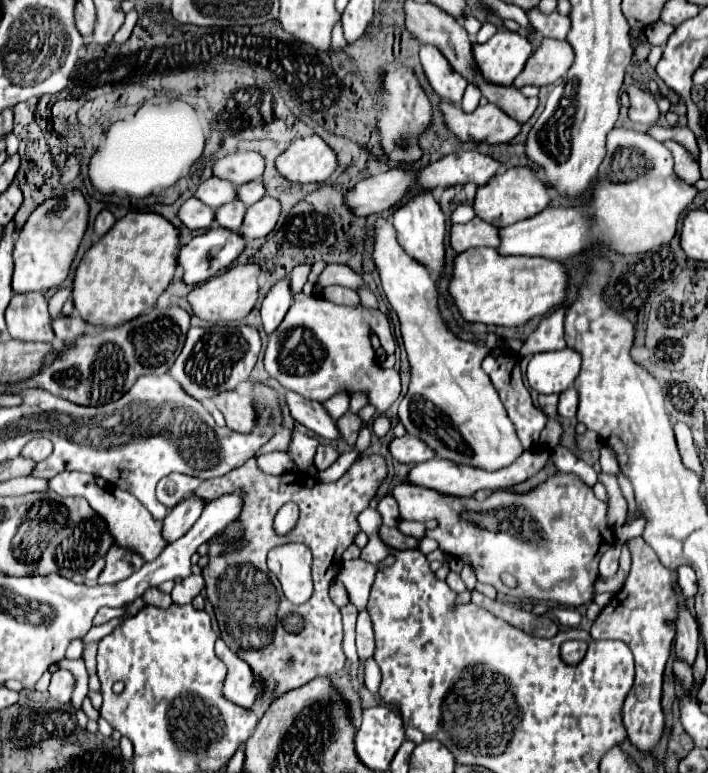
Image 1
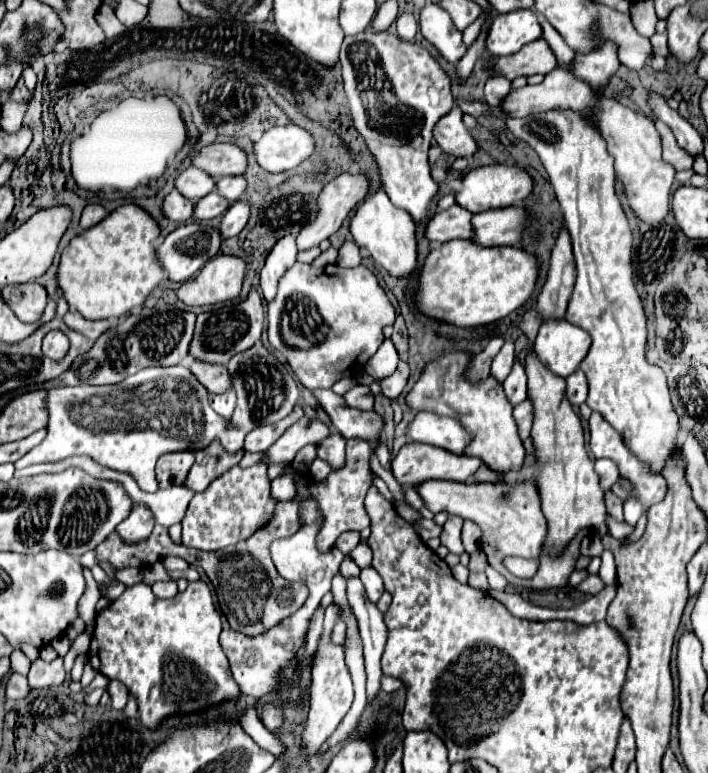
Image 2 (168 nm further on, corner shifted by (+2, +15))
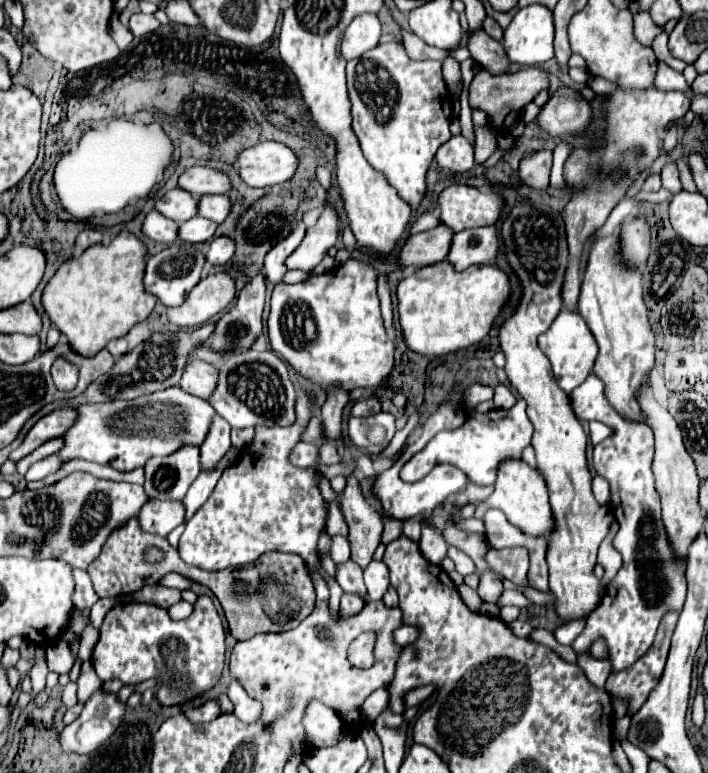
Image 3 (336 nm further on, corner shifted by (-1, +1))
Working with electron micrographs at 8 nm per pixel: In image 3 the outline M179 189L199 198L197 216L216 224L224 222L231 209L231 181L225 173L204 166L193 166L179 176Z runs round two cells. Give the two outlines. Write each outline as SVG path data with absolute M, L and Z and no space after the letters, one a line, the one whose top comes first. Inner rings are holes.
M193 166L179 176L179 189L187 191L194 197L202 198L204 195L230 194L231 181L225 173L204 166Z
M204 195L204 197L199 198L197 209L197 216L210 219L210 221L220 224L224 222L226 216L230 214L231 195Z

